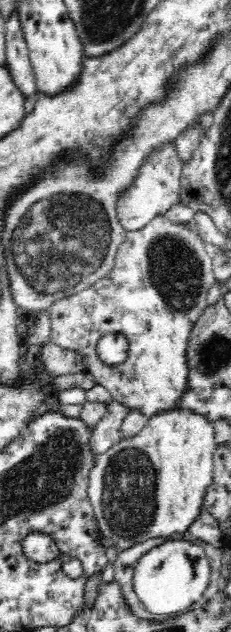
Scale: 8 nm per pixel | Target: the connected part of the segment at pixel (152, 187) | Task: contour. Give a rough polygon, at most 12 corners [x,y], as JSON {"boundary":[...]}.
{"boundary":[[173,142],[143,162],[118,199],[118,220],[138,231],[180,201]]}

